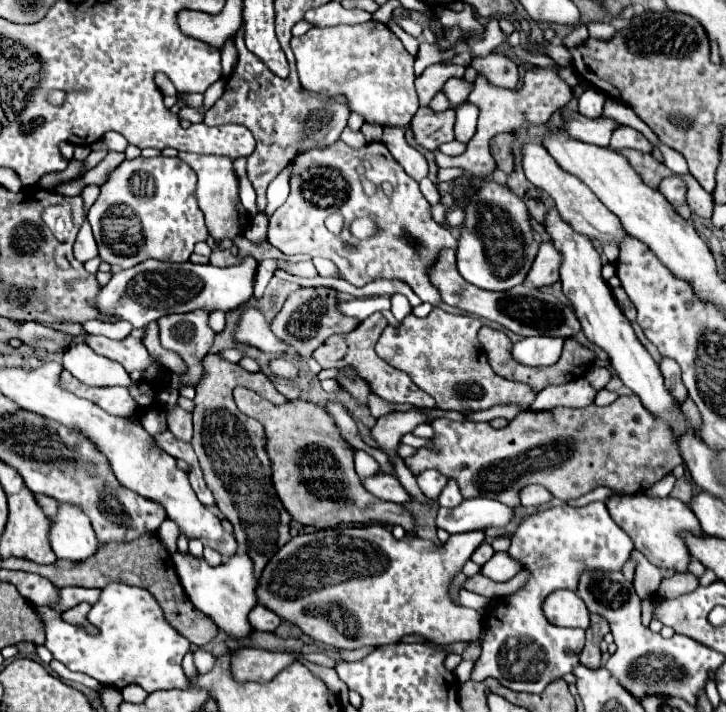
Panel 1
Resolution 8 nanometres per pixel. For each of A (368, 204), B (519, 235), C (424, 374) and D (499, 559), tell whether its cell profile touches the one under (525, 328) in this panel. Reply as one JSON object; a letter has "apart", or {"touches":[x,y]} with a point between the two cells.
{"A":{"touches":[431,265]},"B":{"touches":[476,285]},"C":{"touches":[476,316]},"D":"apart"}

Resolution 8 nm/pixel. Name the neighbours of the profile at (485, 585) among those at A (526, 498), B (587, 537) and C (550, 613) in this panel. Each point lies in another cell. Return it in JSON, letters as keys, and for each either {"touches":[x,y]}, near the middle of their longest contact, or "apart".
{"A":"apart","B":{"touches":[518,588]},"C":"apart"}

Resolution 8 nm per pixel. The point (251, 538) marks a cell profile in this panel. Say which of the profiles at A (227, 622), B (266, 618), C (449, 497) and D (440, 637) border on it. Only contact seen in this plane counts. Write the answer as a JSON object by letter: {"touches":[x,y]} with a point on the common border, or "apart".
{"A":{"touches":[251,560]},"B":"apart","C":"apart","D":{"touches":[272,556]}}

